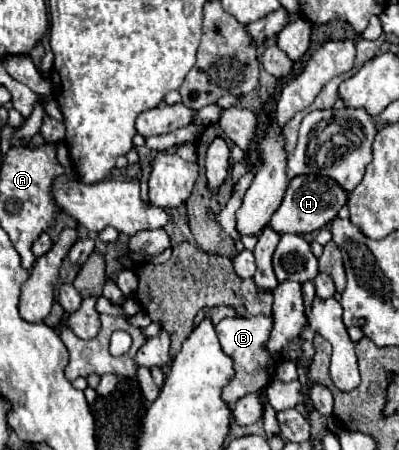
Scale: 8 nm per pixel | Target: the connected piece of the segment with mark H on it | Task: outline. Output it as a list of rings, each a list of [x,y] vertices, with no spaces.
[[[303,174],[295,176],[289,182],[289,188],[285,192],[285,198],[277,212],[273,214],[269,226],[277,230],[279,234],[285,232],[295,232],[295,234],[311,234],[327,226],[333,218],[337,218],[337,212],[347,204],[349,194],[333,180],[327,176],[315,176],[315,174]]]

